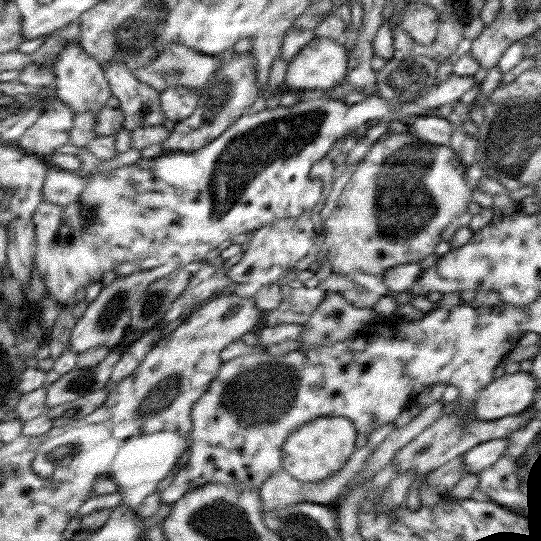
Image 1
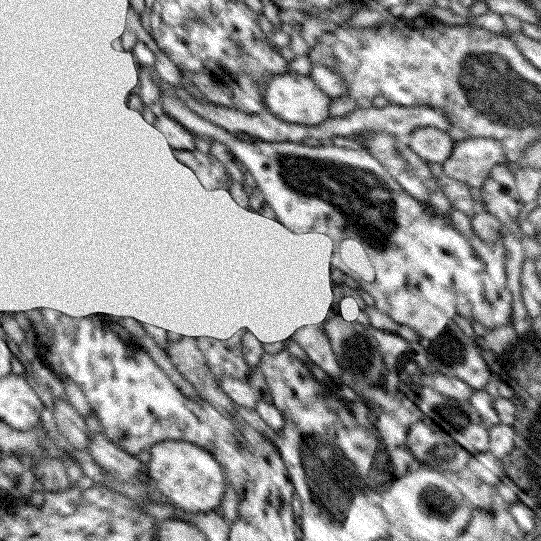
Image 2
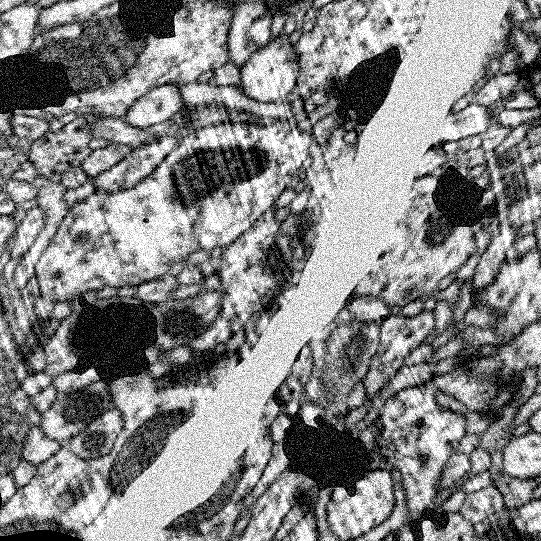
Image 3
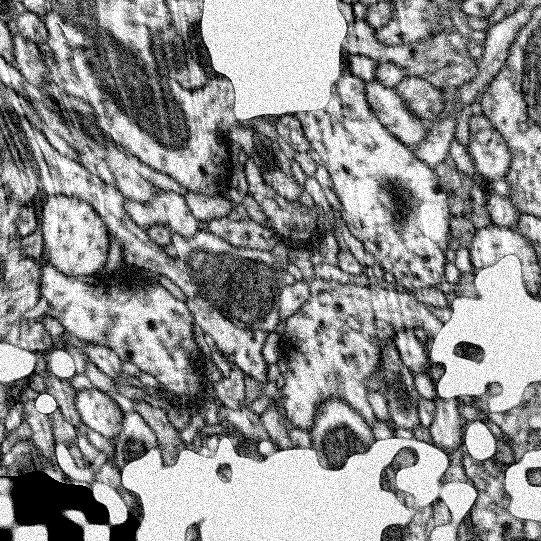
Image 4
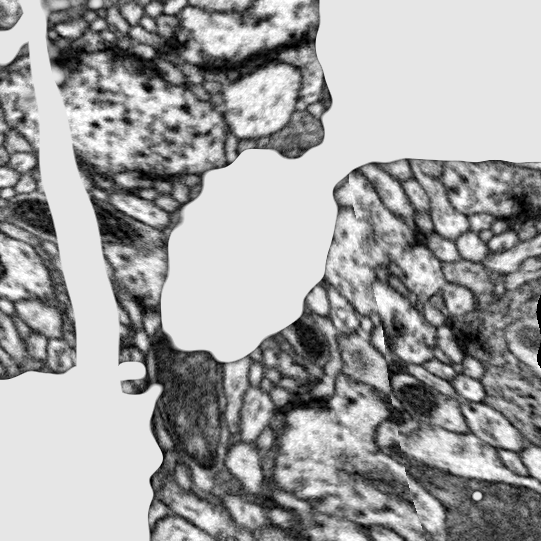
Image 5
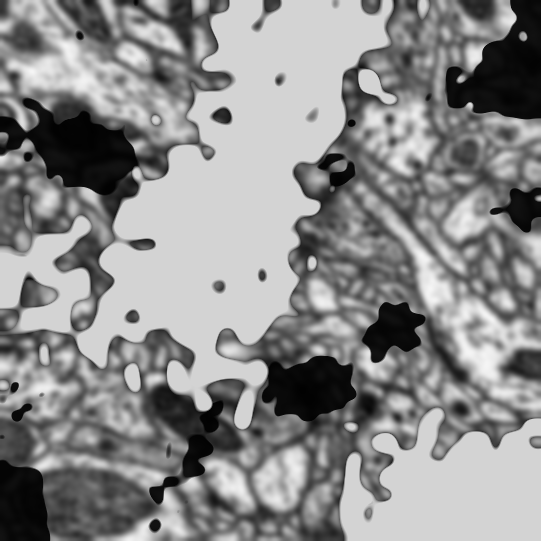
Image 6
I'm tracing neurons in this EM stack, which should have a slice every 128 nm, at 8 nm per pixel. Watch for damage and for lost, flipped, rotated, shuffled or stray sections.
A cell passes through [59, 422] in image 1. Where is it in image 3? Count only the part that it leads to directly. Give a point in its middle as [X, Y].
[99, 439]

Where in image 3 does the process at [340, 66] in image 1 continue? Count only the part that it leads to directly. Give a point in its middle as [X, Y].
[269, 73]

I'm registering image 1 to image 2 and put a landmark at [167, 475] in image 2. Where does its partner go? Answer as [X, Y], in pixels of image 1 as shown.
[335, 459]

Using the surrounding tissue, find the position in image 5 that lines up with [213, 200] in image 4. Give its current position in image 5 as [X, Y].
[258, 416]

